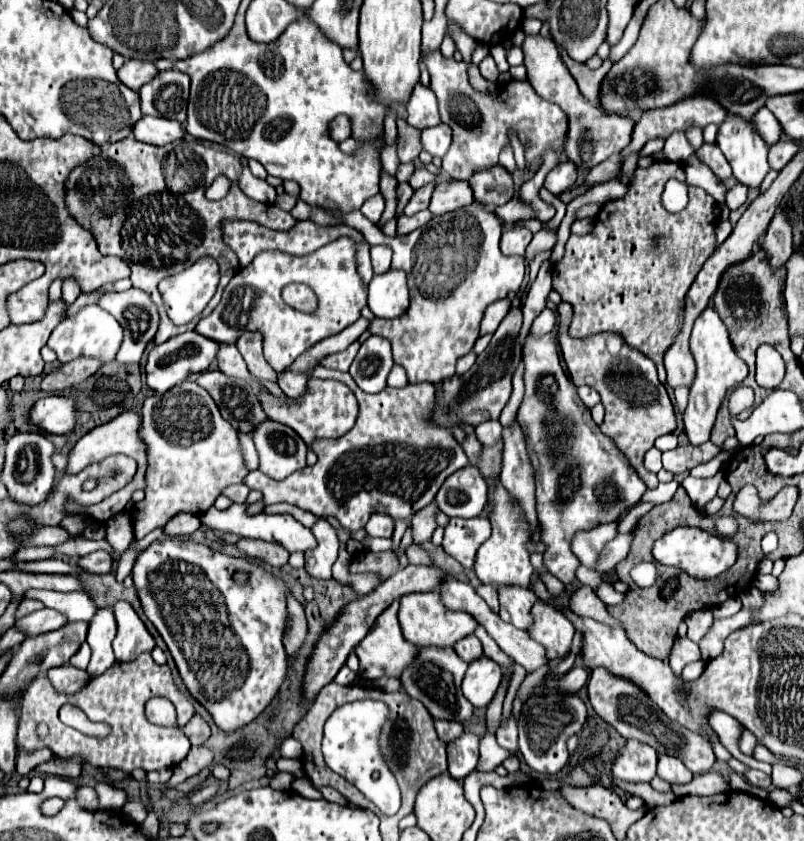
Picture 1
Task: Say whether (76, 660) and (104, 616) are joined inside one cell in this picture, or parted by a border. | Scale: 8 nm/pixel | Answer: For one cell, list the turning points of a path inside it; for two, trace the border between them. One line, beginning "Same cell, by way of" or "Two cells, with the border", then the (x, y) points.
Two cells, with the border (86, 670), (91, 660), (91, 648), (87, 641)

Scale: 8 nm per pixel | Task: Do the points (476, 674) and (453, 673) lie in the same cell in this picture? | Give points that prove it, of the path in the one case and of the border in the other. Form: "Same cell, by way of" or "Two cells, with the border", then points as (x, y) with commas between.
Two cells, with the border (468, 663), (464, 679), (462, 680), (461, 689), (464, 693), (464, 696), (475, 707)

